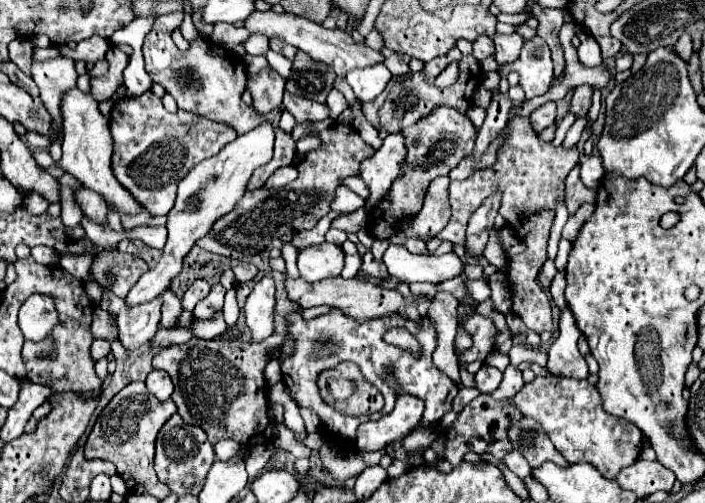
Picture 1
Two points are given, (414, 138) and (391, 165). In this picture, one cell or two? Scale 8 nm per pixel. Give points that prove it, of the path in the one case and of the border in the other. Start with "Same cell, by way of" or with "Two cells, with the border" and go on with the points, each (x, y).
Two cells, with the border (378, 203), (391, 189), (393, 182), (402, 172), (402, 163), (406, 156), (406, 150), (403, 135), (400, 133)

